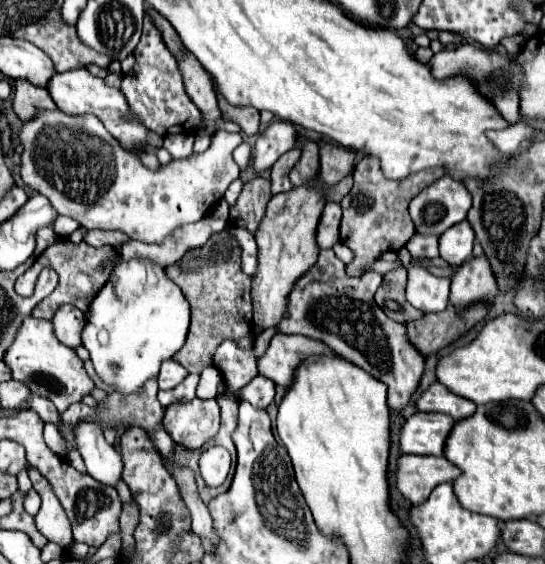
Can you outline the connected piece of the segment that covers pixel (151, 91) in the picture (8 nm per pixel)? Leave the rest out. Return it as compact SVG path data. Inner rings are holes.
M147 16L143 24L143 36L133 56L135 56L133 74L125 76L121 84L121 92L127 98L131 114L137 120L141 120L143 126L147 126L149 130L161 136L175 134L175 132L193 132L193 128L197 128L201 120L201 112L185 92L183 76L179 72L175 56L167 50L165 42L161 40L161 32L153 26L153 22Z

